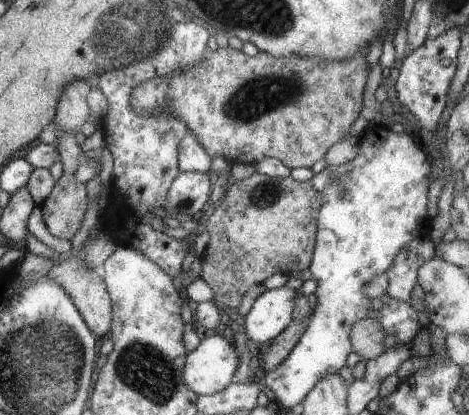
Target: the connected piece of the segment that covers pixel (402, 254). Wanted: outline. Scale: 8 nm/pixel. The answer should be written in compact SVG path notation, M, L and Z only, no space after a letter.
M427 235L412 238L406 244L402 244L390 268L383 272L388 276L385 292L388 298L408 303L410 292L417 284L417 268L428 258L432 258L434 253L435 245Z

